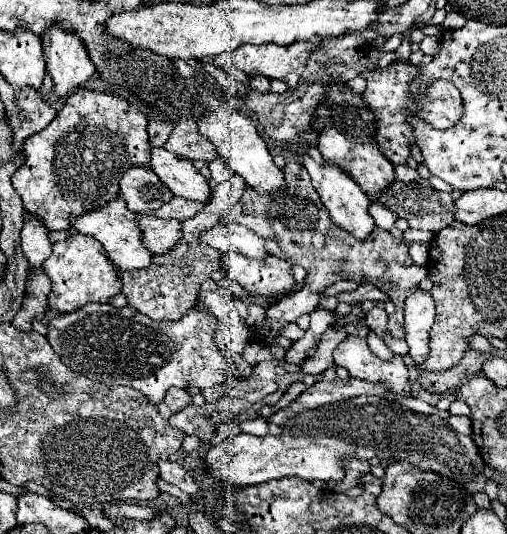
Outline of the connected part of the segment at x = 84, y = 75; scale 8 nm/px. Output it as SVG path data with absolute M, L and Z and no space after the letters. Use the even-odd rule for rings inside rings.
M51 27L43 37L43 55L47 73L53 79L53 93L63 99L73 89L83 87L95 73L95 67L77 35Z

